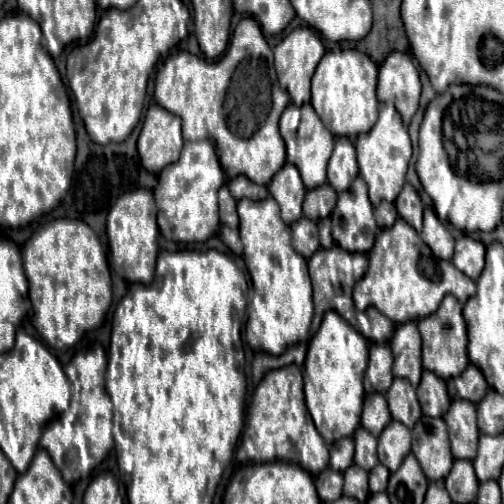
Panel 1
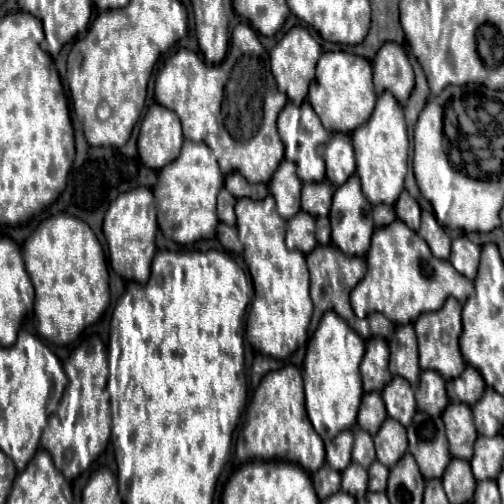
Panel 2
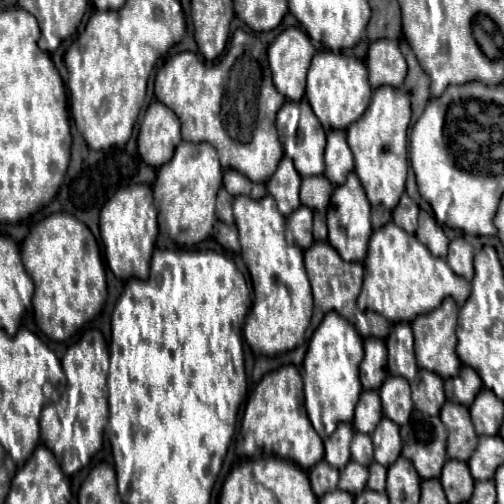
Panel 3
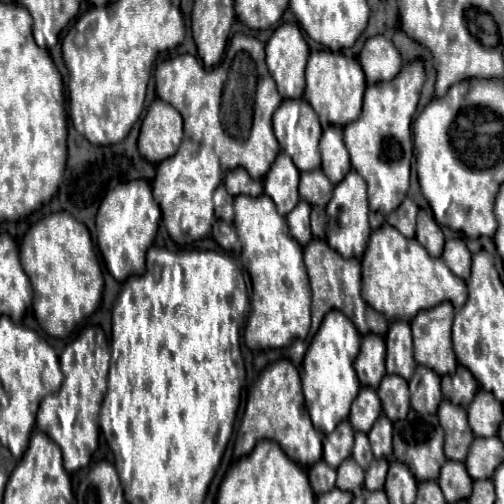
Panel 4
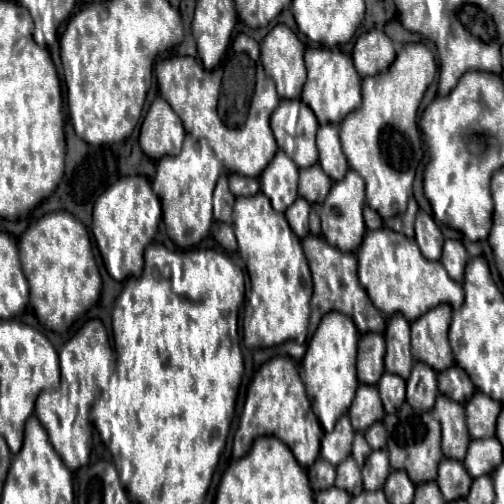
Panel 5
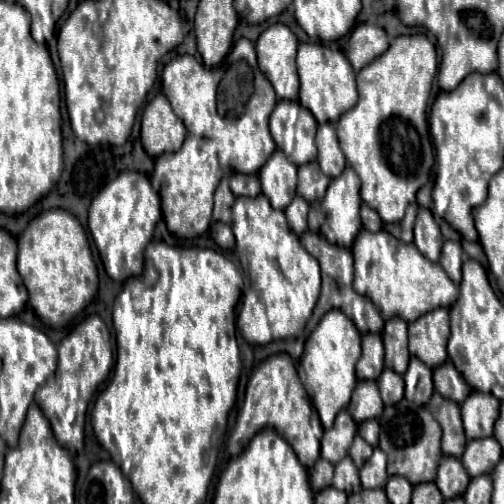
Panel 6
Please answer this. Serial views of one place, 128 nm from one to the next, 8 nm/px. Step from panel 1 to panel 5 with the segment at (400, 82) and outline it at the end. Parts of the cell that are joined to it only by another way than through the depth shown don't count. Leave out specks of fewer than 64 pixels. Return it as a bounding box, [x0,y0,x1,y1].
[352,28,396,78]

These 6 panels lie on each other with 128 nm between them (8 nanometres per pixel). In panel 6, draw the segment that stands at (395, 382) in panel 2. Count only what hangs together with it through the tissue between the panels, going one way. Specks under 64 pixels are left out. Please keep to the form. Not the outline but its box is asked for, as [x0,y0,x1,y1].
[376,368,404,404]

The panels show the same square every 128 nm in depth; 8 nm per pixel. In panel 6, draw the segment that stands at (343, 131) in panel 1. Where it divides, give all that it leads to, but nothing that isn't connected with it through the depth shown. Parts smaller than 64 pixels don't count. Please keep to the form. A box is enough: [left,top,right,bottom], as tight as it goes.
[296,43,356,124]

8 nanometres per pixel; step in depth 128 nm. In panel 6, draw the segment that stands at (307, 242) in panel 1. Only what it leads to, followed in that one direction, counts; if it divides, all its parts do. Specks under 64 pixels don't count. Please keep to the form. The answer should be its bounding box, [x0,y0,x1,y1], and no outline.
[284,196,308,236]

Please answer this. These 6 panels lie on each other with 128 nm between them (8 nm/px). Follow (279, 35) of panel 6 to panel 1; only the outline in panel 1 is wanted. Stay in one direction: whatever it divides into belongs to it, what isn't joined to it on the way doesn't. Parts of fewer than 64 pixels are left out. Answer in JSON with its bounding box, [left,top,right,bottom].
[274,28,324,106]

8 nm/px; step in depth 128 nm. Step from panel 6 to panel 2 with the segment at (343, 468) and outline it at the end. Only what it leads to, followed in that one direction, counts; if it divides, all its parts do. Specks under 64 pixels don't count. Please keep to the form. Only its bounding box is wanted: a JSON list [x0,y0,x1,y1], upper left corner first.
[342,462,368,498]

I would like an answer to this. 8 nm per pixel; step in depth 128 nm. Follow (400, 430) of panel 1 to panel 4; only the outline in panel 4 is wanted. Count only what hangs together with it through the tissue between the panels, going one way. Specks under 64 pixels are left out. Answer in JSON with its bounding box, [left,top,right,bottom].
[368,414,392,460]

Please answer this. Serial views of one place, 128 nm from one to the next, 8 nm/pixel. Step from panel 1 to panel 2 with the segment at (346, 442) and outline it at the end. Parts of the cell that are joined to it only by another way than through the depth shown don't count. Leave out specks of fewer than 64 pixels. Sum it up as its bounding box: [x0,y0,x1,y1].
[326,430,354,472]

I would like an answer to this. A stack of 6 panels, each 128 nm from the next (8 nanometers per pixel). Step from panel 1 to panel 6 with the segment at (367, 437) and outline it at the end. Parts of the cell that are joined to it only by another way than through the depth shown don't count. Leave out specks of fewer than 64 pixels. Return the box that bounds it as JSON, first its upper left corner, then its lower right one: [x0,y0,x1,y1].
[350,436,372,468]

